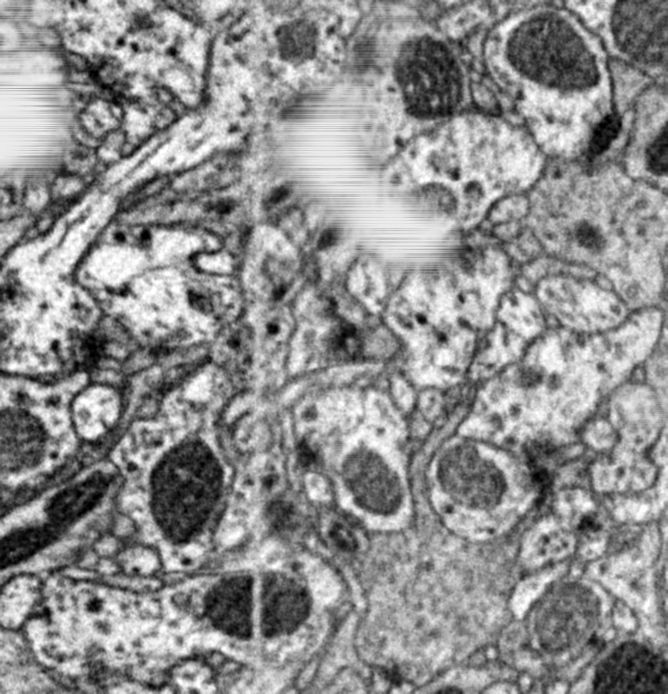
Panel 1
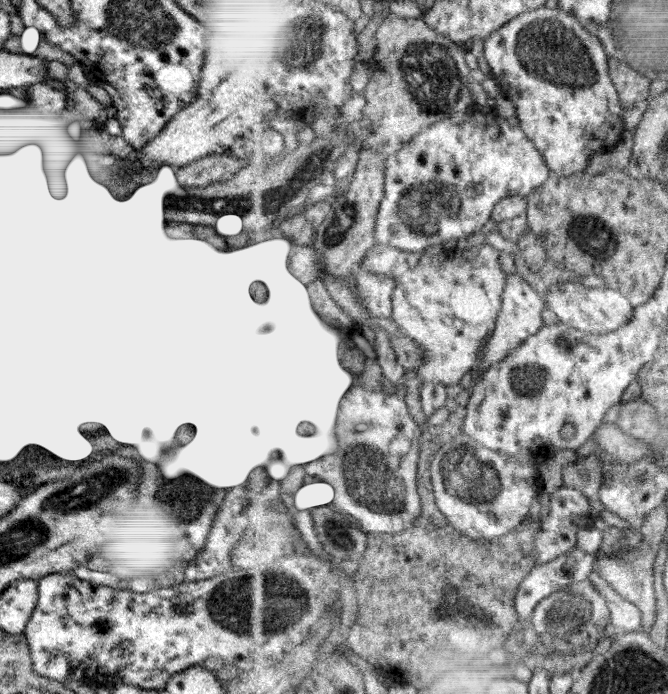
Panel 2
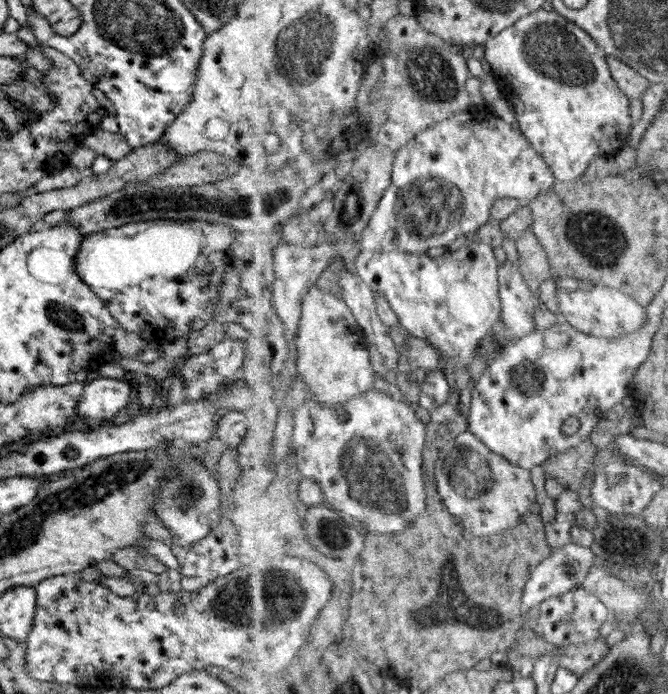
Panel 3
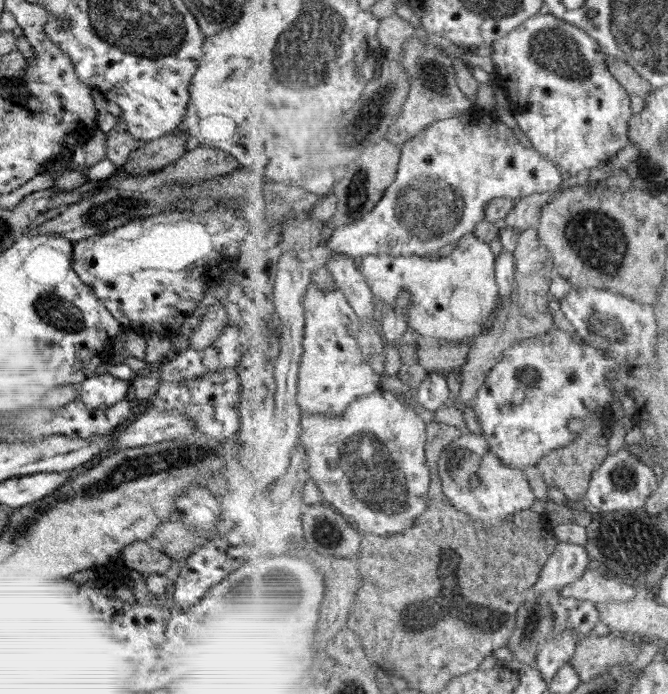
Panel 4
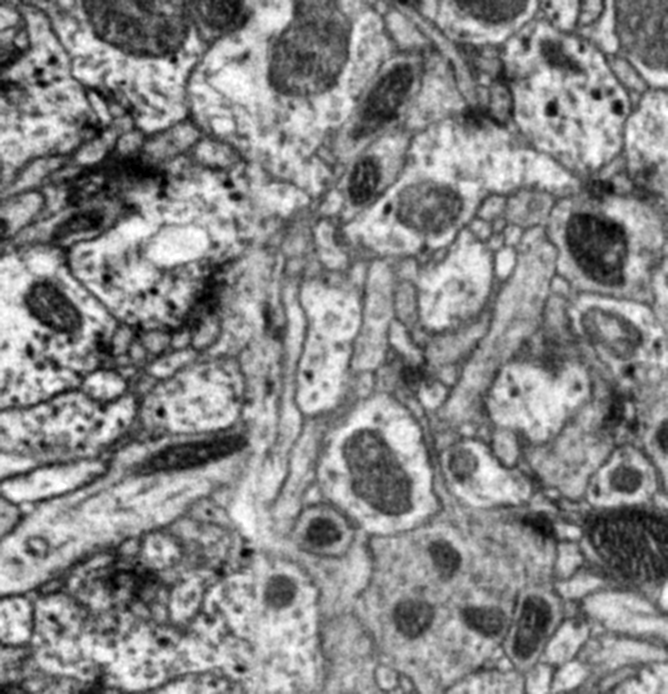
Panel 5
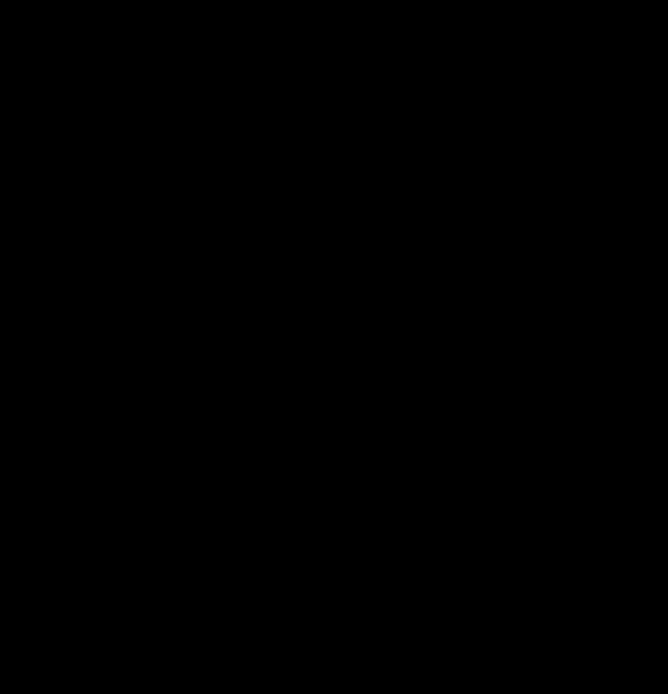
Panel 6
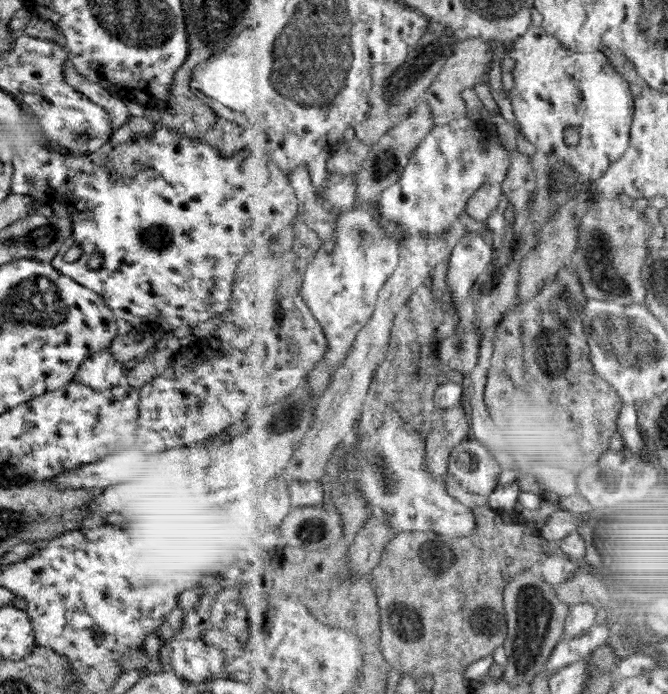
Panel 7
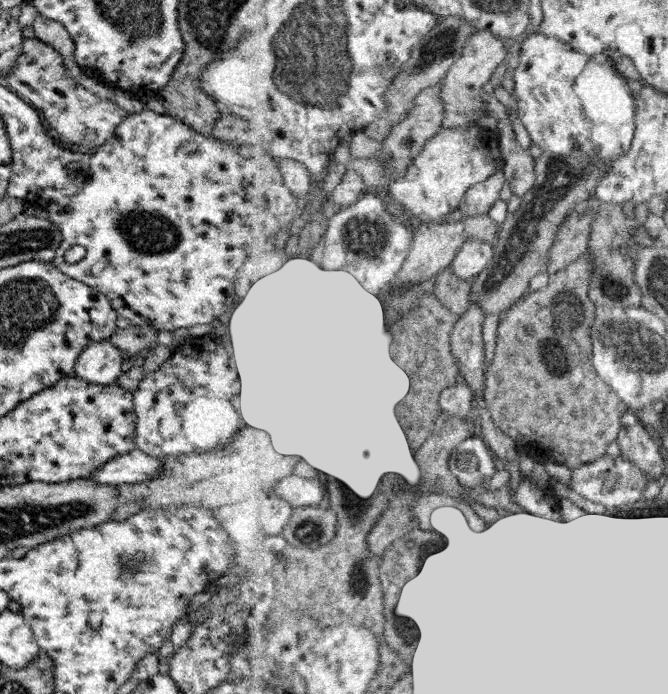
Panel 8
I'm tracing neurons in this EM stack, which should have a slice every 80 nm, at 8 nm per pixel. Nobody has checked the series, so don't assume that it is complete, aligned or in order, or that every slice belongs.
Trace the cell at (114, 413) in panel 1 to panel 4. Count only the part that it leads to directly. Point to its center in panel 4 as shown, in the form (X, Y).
(99, 391)

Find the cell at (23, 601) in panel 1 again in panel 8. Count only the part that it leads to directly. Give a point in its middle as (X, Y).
(10, 642)

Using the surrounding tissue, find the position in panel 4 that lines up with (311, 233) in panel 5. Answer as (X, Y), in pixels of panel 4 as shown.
(311, 233)

